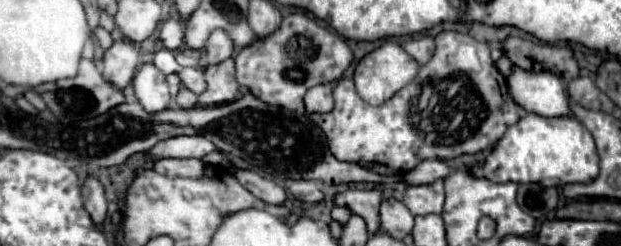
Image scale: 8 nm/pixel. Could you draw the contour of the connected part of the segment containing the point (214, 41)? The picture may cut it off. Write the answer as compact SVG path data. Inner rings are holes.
M215 30L207 40L205 52L207 52L207 62L209 64L221 64L229 56L233 56L233 44L223 30Z

